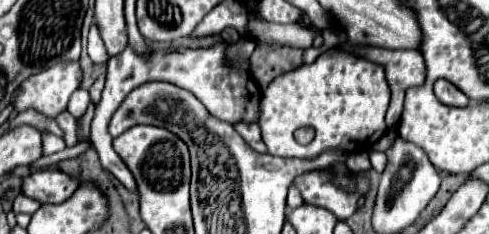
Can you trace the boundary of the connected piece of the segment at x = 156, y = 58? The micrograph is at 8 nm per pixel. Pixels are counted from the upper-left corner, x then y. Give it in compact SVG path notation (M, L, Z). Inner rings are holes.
M220 41L206 49L190 49L190 47L178 47L178 51L176 49L158 49L158 51L150 51L150 55L144 57L144 55L136 53L132 49L132 45L128 43L122 53L110 57L102 99L94 109L94 119L90 125L90 139L92 139L94 149L100 155L102 167L106 171L110 171L128 191L136 191L134 177L126 169L126 165L118 157L118 153L112 149L112 135L108 133L108 123L110 123L114 111L122 105L126 95L134 87L138 87L146 81L168 81L182 89L192 91L206 105L206 109L220 121L226 121L230 125L258 121L262 91L258 89L254 77L250 77L250 71L236 69L232 63L226 61L226 49L228 49L228 43Z

